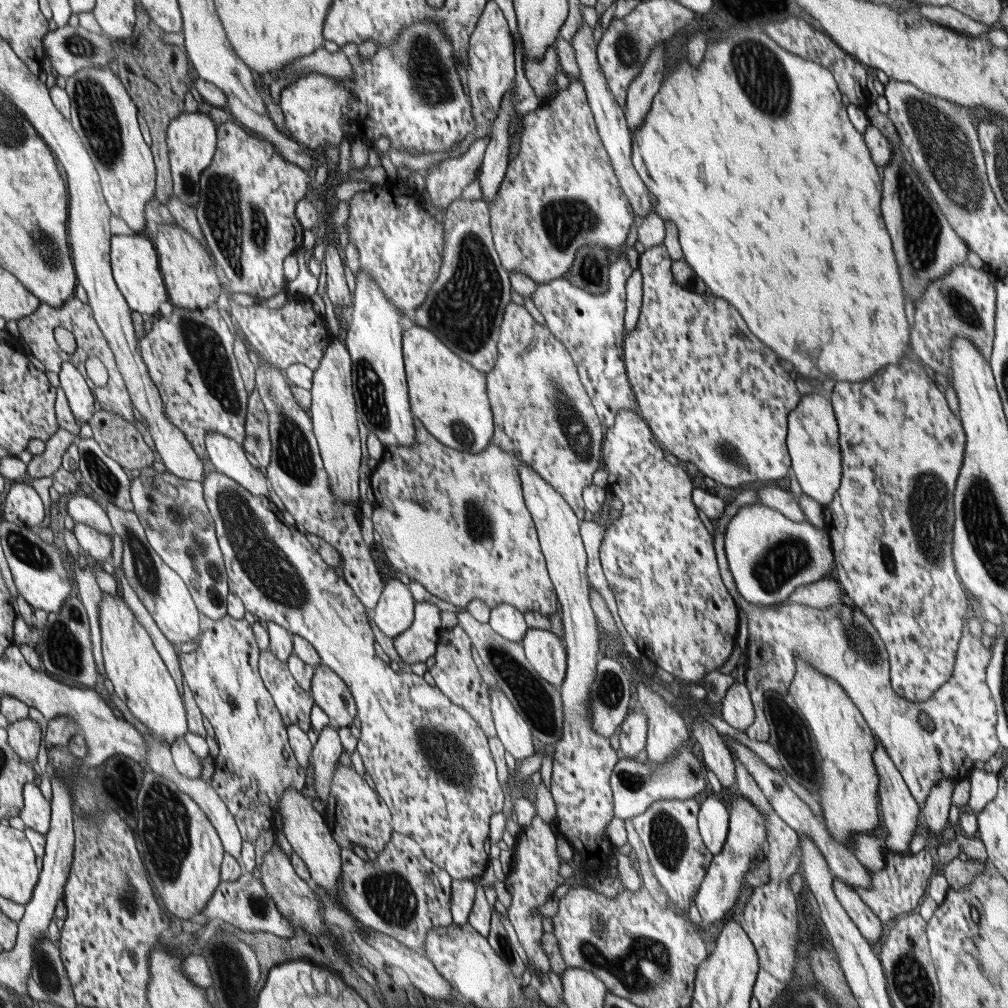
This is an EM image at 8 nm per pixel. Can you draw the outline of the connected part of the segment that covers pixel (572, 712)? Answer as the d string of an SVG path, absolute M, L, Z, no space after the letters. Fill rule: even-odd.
M515 462L517 464L517 472L521 478L521 488L523 488L523 500L525 506L535 522L537 528L537 540L539 540L539 548L543 552L545 558L545 568L549 572L549 580L553 582L555 594L557 594L557 602L561 608L561 624L563 624L563 646L567 652L567 670L565 670L565 678L559 686L559 694L561 694L561 704L563 704L563 728L561 728L561 736L559 742L553 744L553 752L551 752L551 778L549 778L549 792L553 798L553 806L555 806L555 818L551 820L551 824L555 822L557 830L555 834L561 834L571 850L573 856L577 854L581 858L581 866L585 870L587 876L599 876L603 874L609 866L611 860L615 858L615 846L613 842L607 838L605 830L611 822L613 816L613 790L609 786L609 778L611 778L611 770L619 760L619 750L613 750L609 744L609 738L597 734L591 728L591 684L595 680L597 674L597 652L603 646L603 632L599 630L599 622L593 614L591 602L589 602L589 578L587 578L587 552L583 548L581 542L581 534L579 534L579 518L575 516L575 512L571 510L571 506L561 498L561 494L557 494L547 482L543 482L543 478L539 478L527 464Z

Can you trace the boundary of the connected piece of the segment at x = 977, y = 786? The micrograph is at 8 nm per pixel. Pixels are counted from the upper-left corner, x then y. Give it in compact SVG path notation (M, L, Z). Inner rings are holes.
M969 770L969 798L967 806L973 814L979 814L991 798L997 796L997 774L985 770Z

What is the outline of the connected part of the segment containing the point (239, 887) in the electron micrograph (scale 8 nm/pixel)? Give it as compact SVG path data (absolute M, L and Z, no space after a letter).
M241 872L239 878L233 882L219 882L211 900L207 902L207 906L201 912L207 920L209 918L221 918L229 928L237 928L239 932L265 930L265 932L275 934L275 936L293 936L295 934L289 918L285 918L281 914L275 900L271 898L271 894L267 894L261 880L253 878L251 872Z

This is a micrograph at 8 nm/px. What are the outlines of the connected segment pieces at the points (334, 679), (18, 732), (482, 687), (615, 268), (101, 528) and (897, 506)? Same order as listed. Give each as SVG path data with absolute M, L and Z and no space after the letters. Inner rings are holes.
M315 666L309 694L337 728L353 726L353 718L357 716L357 706L353 706L355 698L345 680L329 666Z
M27 716L17 722L9 722L7 730L9 730L9 744L13 744L13 750L17 752L17 756L21 756L25 762L35 766L35 758L41 744L39 724Z
M459 624L453 626L451 630L443 630L437 652L433 654L435 662L427 672L435 680L435 688L439 688L441 694L445 694L453 704L467 710L473 716L473 720L479 724L479 728L485 732L485 736L495 736L497 732L495 732L493 718L491 718L489 686L481 682L481 678L477 674L477 668L475 668L475 664L473 664L473 660L469 656L469 646L471 646L471 640L469 640L469 636L463 632L463 628Z
M613 256L609 266L609 290L605 294L593 296L581 292L579 288L571 286L567 280L557 278L553 282L535 282L535 292L531 292L533 306L541 312L545 320L545 328L557 342L561 342L567 352L571 354L579 380L585 388L587 398L591 400L593 410L601 426L613 426L615 414L619 410L635 410L637 404L631 394L631 384L627 382L625 366L623 366L623 308L625 308L625 280L631 276L631 268L627 258Z
M75 494L71 500L67 500L65 510L73 518L73 522L81 522L81 524L97 530L99 534L105 534L107 538L113 536L111 520L107 518L105 508L99 506L93 496Z
M899 358L899 364L887 364L881 370L877 370L873 376L863 380L835 380L835 386L831 388L831 406L837 418L839 428L839 448L841 448L841 484L833 494L833 500L823 506L825 516L825 532L829 532L829 546L833 548L833 578L837 578L845 600L855 604L875 626L879 638L885 644L885 650L889 654L889 676L893 692L907 698L907 700L929 700L929 696L943 686L943 682L949 680L955 654L959 648L959 636L961 636L961 618L967 610L967 598L963 594L963 588L957 580L957 574L953 570L951 562L951 526L953 526L953 488L955 480L959 476L961 464L963 464L963 452L965 452L965 432L961 426L961 420L953 416L953 412L947 408L941 388L923 372L923 368L913 358Z

